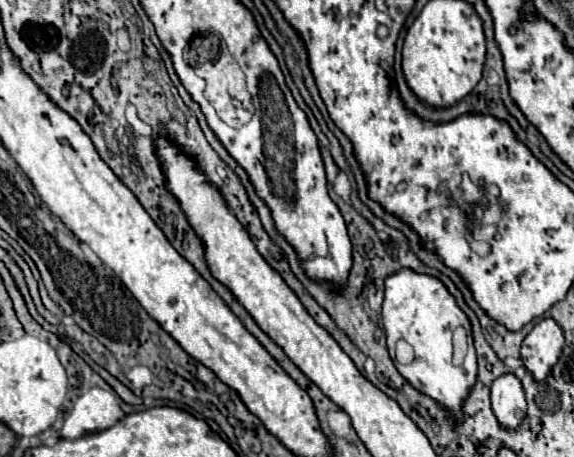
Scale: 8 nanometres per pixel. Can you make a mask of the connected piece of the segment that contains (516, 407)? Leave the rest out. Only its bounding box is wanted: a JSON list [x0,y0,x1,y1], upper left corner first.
[492,374,526,428]

